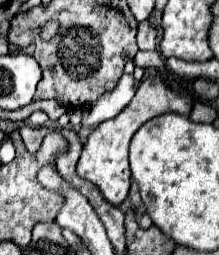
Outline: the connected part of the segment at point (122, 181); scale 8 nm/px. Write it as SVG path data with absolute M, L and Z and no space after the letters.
M150 76L146 78L138 90L136 96L132 98L132 102L112 120L102 122L100 126L96 126L82 150L82 156L78 160L78 176L92 182L94 186L98 186L98 190L104 194L104 198L112 204L112 206L120 206L126 198L128 198L128 190L130 190L130 168L128 168L128 146L130 140L134 136L134 132L148 122L154 116L160 116L164 112L178 112L178 114L190 114L192 110L192 98L190 96L180 96L176 92L172 92L162 78L158 76Z

